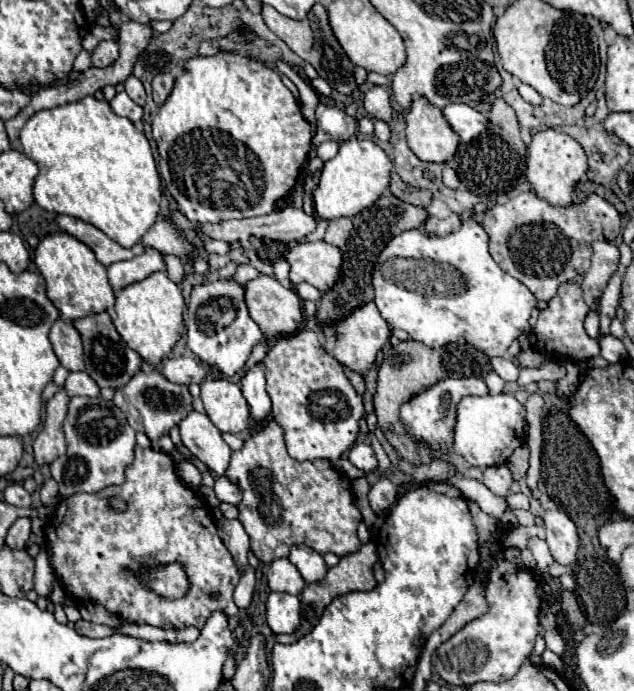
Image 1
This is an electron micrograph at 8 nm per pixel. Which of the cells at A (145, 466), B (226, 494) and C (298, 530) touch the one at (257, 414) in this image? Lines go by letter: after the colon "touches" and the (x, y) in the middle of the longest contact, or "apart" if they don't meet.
A: apart
B: apart
C: touches (261, 424)

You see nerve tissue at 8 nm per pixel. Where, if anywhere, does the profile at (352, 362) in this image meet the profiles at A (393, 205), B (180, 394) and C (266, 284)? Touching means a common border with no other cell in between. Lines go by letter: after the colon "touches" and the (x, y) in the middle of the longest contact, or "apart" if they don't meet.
A: touches (348, 313)
B: apart
C: apart

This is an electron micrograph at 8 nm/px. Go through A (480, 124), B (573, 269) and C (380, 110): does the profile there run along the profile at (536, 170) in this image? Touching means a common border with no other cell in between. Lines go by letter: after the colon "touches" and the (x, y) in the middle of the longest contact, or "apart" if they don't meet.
A: apart
B: touches (550, 203)
C: apart

